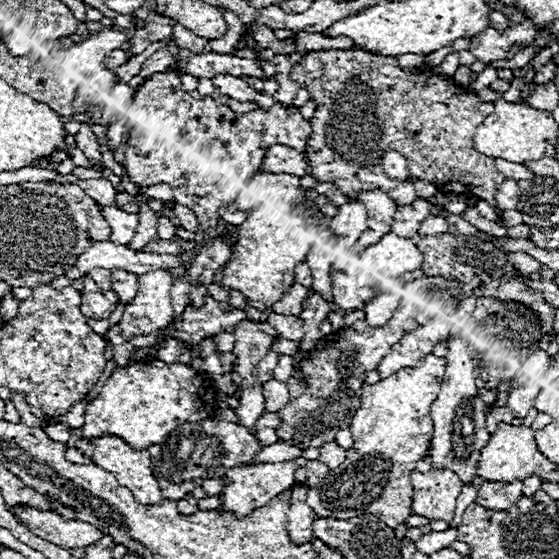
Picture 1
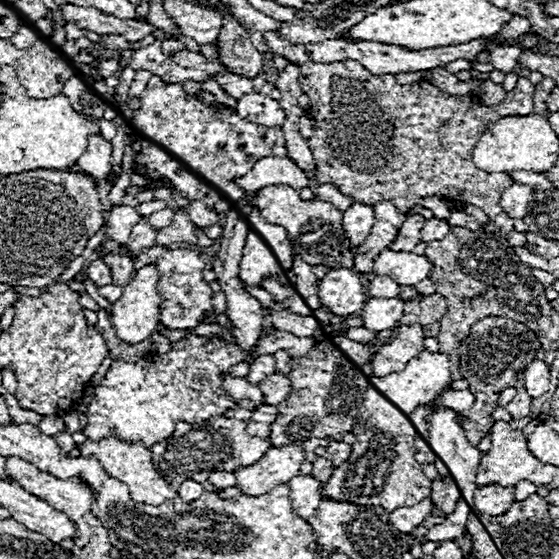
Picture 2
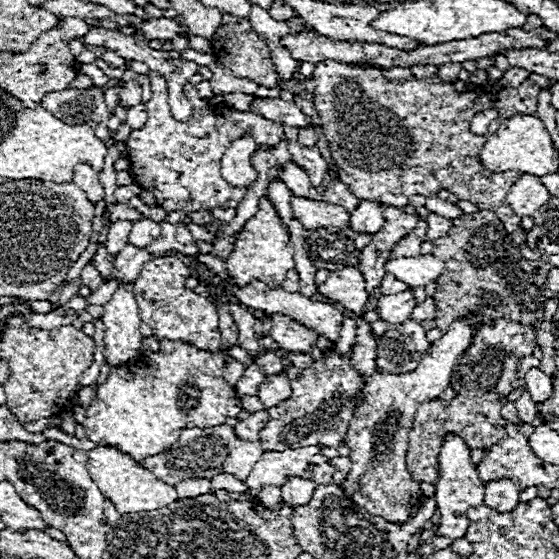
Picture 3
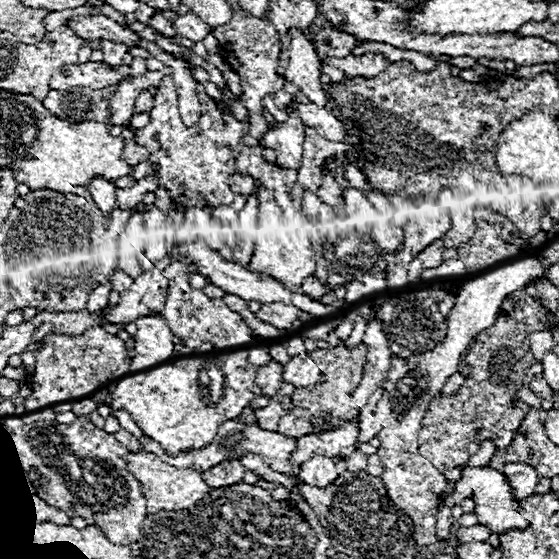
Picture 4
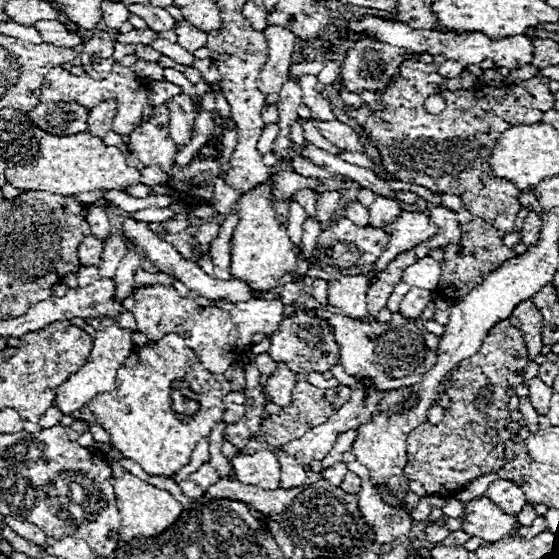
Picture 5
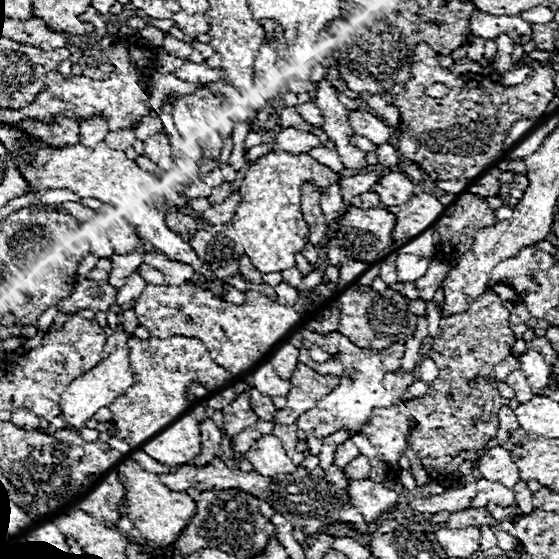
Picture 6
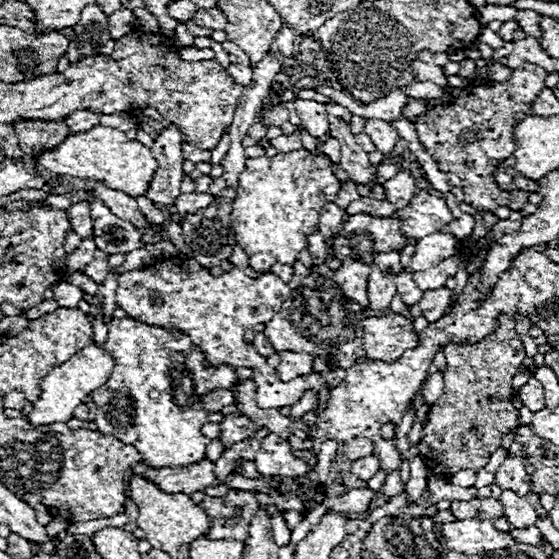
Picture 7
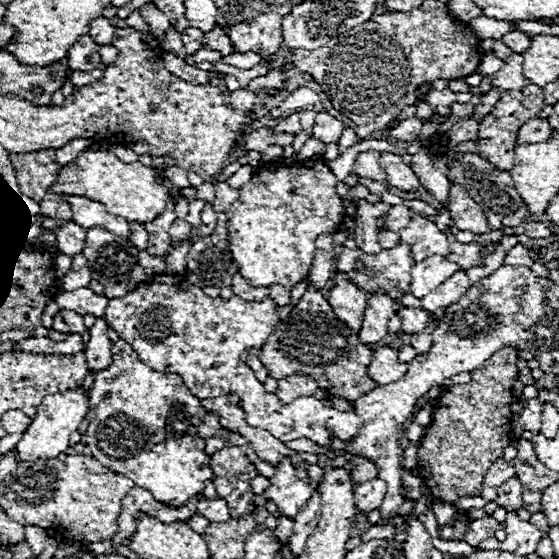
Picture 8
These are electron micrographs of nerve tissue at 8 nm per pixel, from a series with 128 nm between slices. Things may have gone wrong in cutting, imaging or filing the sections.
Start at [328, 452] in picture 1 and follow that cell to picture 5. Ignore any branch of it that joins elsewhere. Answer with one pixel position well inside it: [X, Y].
[352, 484]

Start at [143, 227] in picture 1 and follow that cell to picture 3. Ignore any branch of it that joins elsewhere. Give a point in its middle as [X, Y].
[128, 263]

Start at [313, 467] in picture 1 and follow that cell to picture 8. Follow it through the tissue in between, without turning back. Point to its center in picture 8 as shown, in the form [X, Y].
[367, 471]

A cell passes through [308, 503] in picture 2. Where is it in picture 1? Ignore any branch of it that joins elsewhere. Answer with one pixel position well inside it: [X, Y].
[300, 517]

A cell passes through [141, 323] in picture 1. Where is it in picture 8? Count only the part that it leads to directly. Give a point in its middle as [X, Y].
[50, 432]

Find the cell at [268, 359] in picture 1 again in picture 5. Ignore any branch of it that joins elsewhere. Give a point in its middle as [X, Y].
[235, 406]

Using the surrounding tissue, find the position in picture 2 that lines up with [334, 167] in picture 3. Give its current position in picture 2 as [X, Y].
[330, 170]

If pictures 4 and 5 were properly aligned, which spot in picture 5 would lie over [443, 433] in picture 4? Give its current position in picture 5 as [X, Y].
[427, 452]

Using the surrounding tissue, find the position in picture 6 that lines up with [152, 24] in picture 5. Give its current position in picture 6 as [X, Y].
[143, 6]

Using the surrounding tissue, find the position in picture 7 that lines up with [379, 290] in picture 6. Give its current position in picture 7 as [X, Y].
[393, 304]

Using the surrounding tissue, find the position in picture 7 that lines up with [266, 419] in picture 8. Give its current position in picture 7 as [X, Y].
[269, 397]

